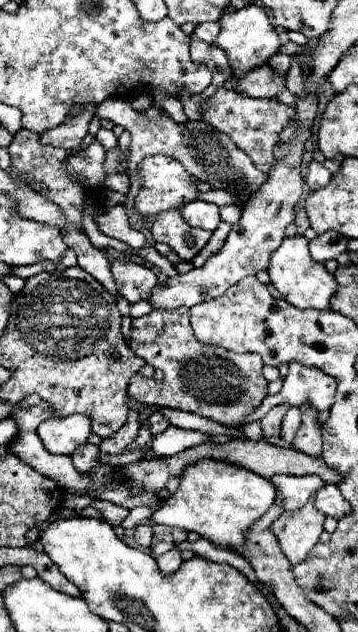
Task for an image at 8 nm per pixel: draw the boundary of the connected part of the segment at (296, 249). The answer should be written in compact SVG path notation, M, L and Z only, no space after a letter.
M291 236L291 238L285 238L283 244L273 252L271 256L271 264L267 268L269 276L271 276L271 282L275 284L275 288L279 290L279 294L289 302L293 304L295 308L315 308L315 310L329 310L329 304L331 304L331 298L333 294L337 292L337 280L335 276L319 262L315 262L309 254L309 248L307 248L307 238L305 236Z

